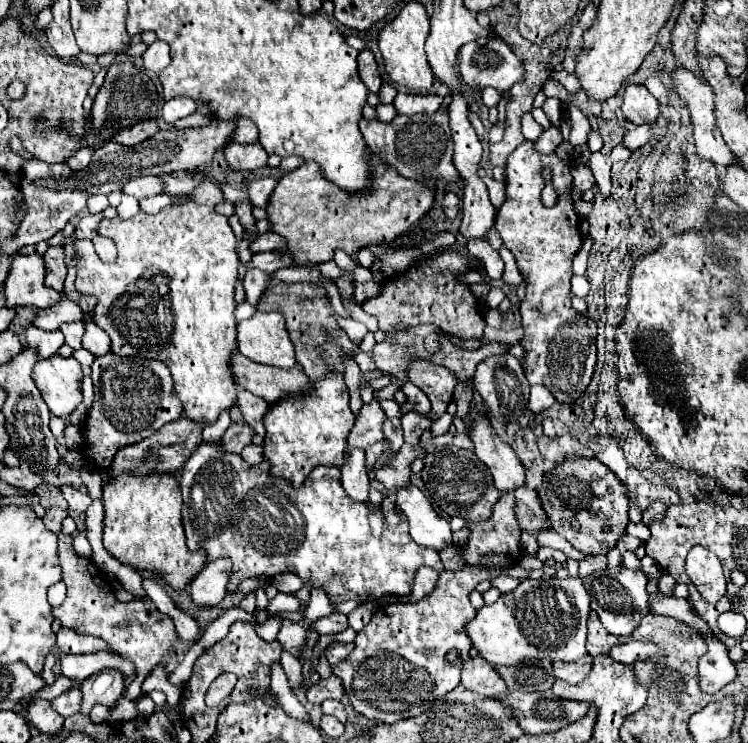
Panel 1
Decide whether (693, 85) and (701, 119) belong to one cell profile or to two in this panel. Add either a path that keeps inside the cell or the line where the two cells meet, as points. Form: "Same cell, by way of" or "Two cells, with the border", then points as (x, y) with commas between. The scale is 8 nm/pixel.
Same cell, by way of (697, 102)

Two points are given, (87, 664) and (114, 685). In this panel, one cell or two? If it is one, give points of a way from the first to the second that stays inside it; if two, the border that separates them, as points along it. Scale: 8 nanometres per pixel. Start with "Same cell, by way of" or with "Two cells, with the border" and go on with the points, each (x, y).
Two cells, with the border (78, 683), (84, 681), (86, 677), (94, 675), (94, 673), (99, 673), (100, 671), (105, 671), (106, 669), (111, 668), (121, 671), (126, 676)

